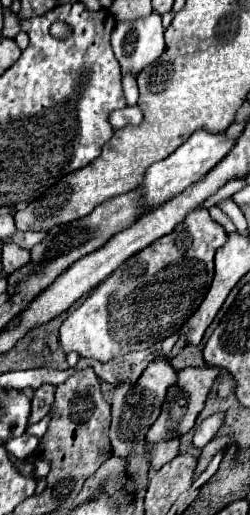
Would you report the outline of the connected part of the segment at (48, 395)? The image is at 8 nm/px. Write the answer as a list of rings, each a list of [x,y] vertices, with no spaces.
[[[43,384],[39,390],[35,390],[29,424],[35,424],[35,422],[39,422],[43,416],[47,416],[49,410],[51,410],[51,406],[53,406],[53,402],[55,402],[55,386]]]

